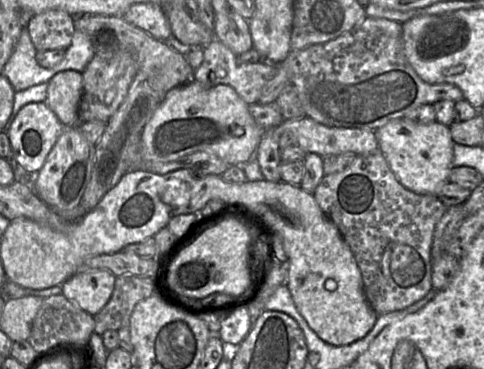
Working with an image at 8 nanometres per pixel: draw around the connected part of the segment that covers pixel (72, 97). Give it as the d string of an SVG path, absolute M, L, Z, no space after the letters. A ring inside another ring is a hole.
M75 70L61 71L49 80L45 103L64 126L74 126L78 124L82 92L82 74Z

